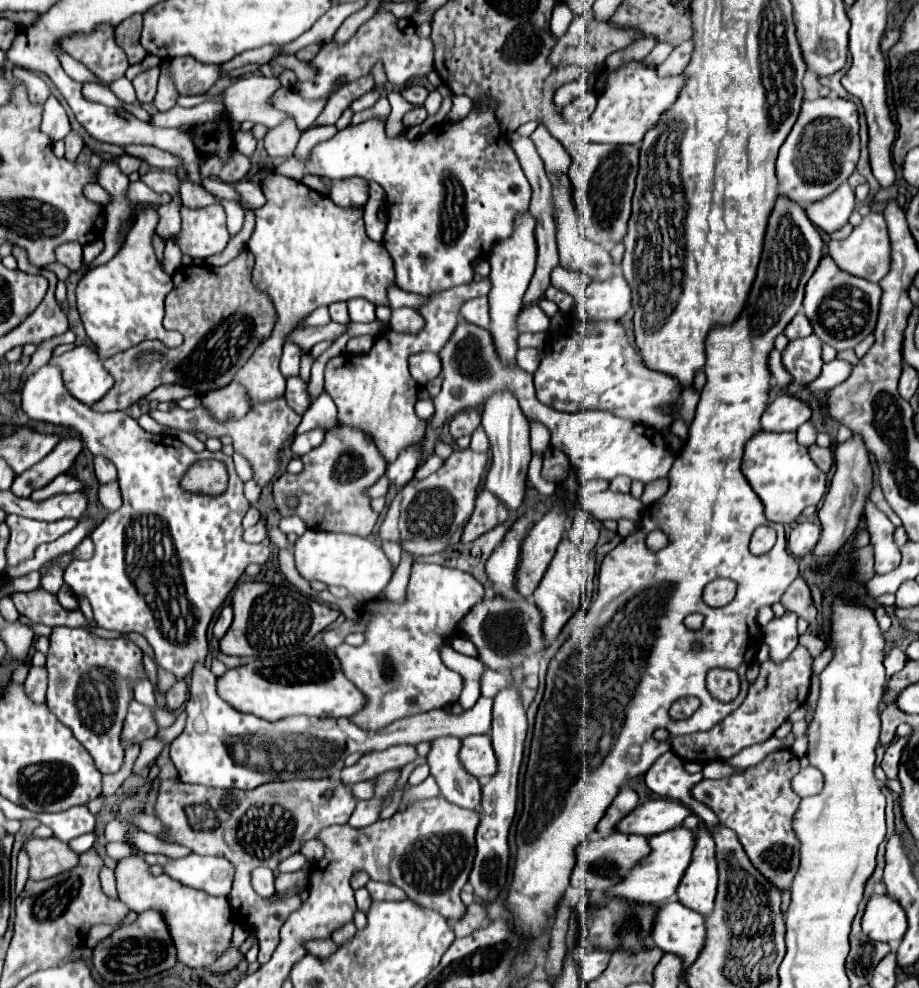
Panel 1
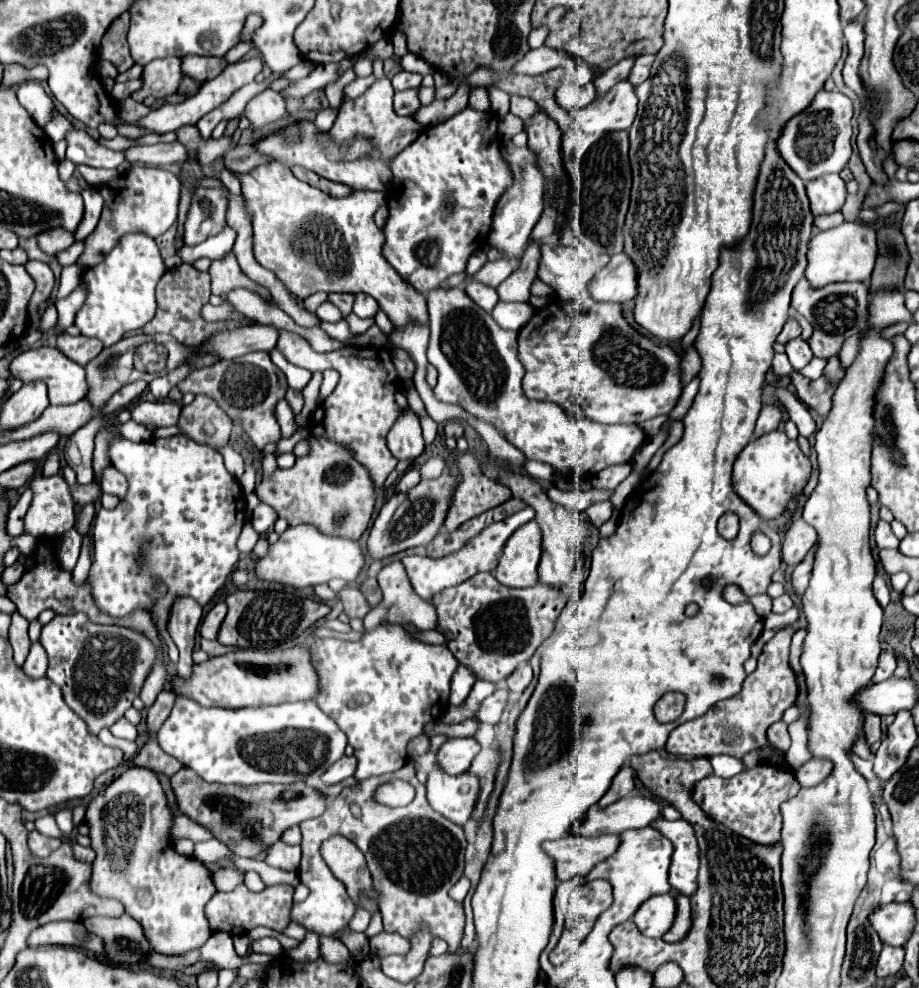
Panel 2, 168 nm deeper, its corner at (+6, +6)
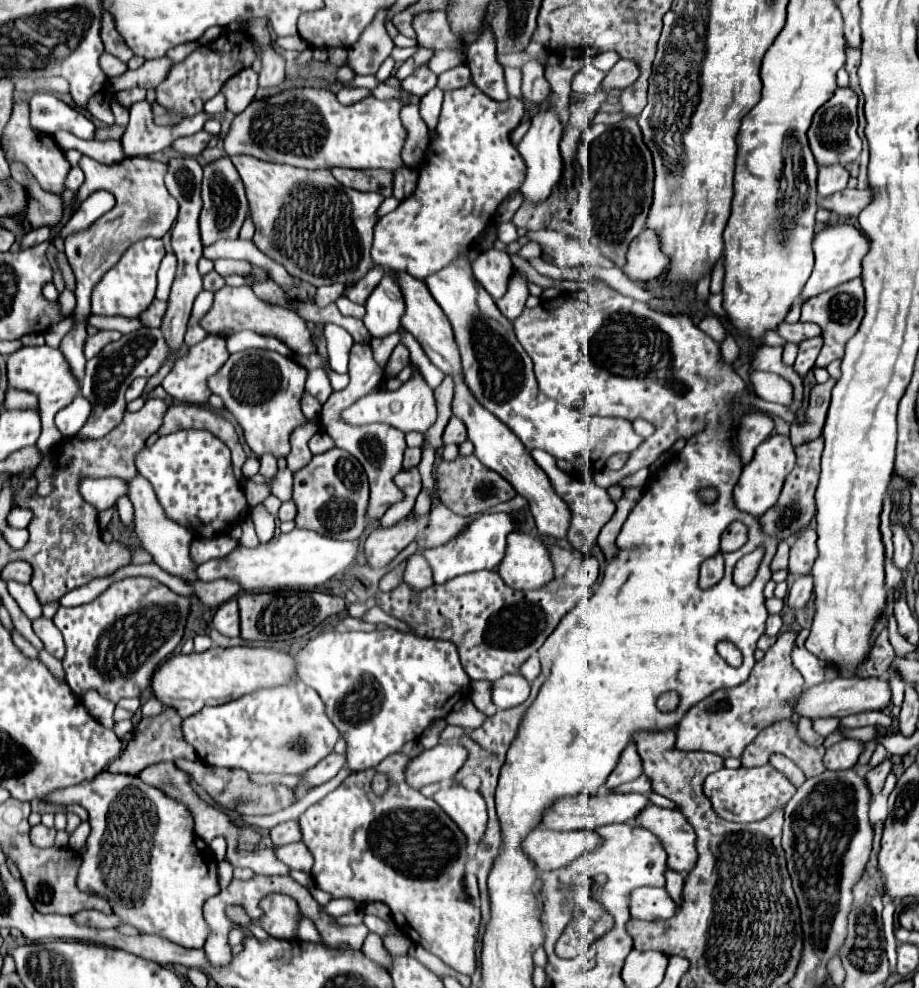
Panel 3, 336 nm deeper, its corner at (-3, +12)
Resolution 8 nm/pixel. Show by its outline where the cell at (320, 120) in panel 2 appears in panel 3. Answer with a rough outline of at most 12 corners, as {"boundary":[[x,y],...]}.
{"boundary":[[345,88],[337,92],[339,102],[355,104],[369,98],[367,88]]}

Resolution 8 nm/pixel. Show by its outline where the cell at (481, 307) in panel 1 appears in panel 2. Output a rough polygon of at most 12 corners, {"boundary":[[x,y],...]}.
{"boundary":[[468,284],[464,292],[482,310],[492,312],[498,302],[496,290]]}

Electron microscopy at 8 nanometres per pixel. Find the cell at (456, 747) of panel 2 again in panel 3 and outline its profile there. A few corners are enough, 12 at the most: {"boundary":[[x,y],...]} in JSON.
{"boundary":[[437,744],[407,764],[405,782],[421,790],[449,780],[467,760],[463,746]]}

